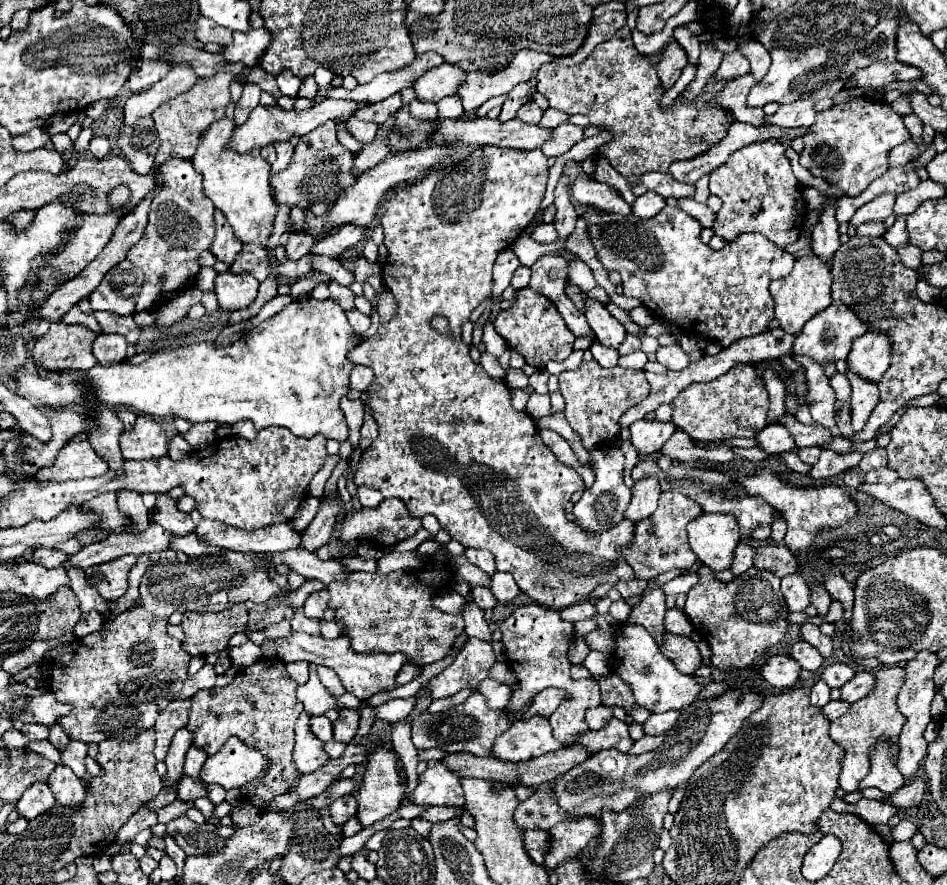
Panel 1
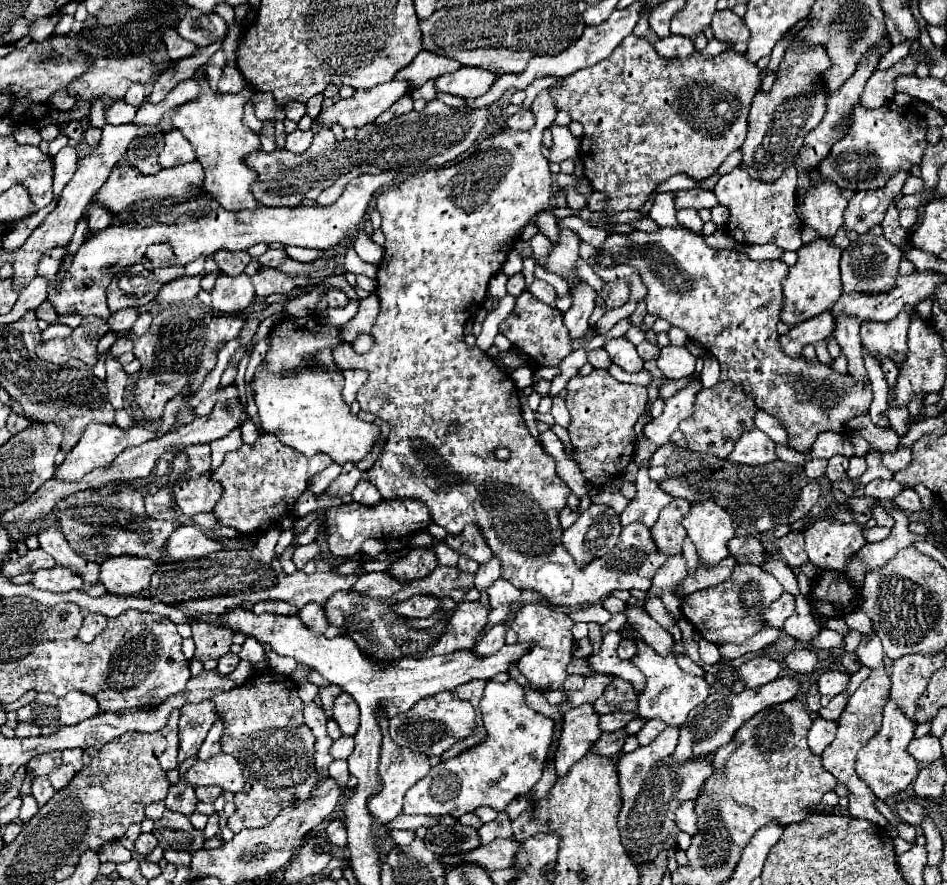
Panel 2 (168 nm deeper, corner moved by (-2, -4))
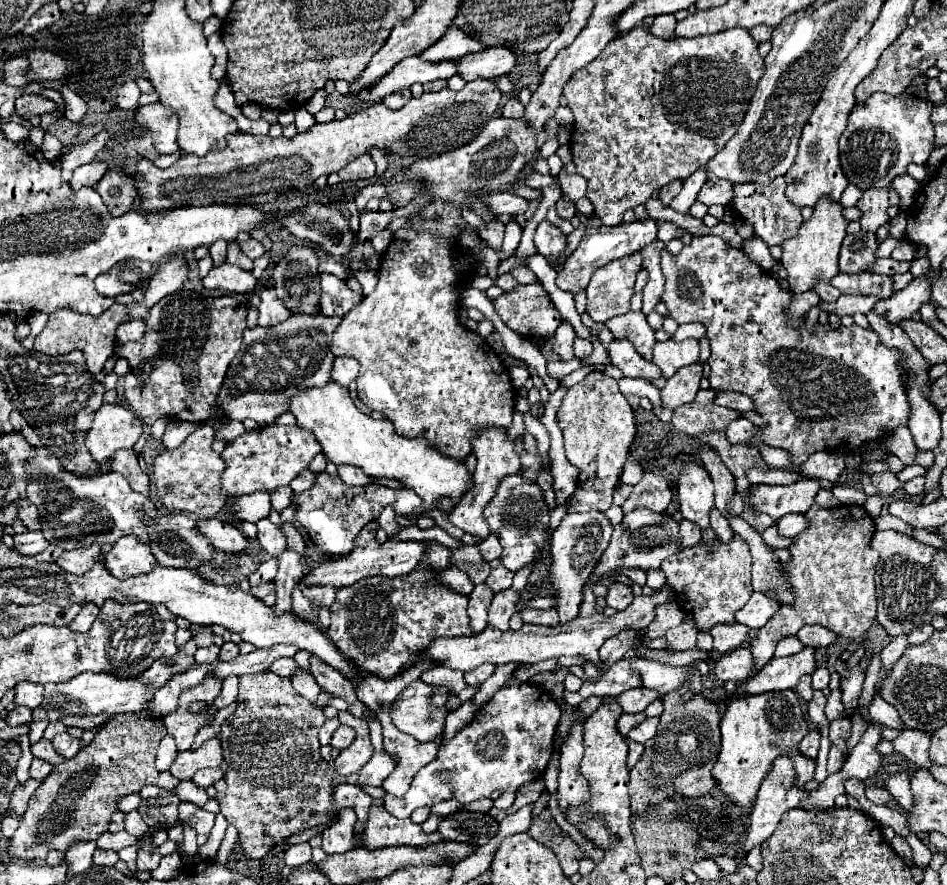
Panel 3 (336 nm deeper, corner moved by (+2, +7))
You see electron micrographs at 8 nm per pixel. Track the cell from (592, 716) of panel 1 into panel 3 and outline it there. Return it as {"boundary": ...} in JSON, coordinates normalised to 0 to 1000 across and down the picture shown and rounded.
{"boundary":[[[667,777],[667,780],[661,780],[653,786],[653,793],[657,793],[657,800],[659,805],[678,805],[682,802],[684,795],[688,795],[691,791],[697,789],[697,782],[695,780],[686,780],[686,777]]]}

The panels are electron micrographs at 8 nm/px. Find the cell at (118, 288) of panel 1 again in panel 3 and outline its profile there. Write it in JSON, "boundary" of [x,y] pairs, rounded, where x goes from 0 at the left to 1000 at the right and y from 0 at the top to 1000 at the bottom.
{"boundary":[[[129,294],[120,298],[114,307],[103,312],[101,328],[108,334],[125,334],[125,332],[137,332],[139,328],[152,328],[154,316],[163,310],[163,301],[148,294]]]}

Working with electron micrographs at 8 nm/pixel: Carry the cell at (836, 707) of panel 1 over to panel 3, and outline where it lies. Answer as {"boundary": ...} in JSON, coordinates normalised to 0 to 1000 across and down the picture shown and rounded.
{"boundary":[[[855,825],[853,832],[847,834],[843,847],[845,847],[847,854],[851,854],[855,859],[862,859],[862,854],[864,854],[864,841],[866,841],[866,827],[864,825]]]}

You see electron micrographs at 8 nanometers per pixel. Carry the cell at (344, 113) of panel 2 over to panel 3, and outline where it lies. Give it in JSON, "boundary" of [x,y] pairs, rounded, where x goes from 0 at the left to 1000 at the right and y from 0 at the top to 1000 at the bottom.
{"boundary":[[[437,63],[437,66],[424,68],[424,72],[420,72],[412,81],[412,86],[405,86],[403,90],[399,90],[397,99],[389,99],[386,104],[380,104],[378,111],[380,111],[380,115],[389,118],[391,113],[405,111],[418,102],[433,99],[439,93],[450,95],[450,93],[458,93],[458,90],[475,90],[482,84],[484,84],[482,68],[465,68],[458,72],[448,66]]]}

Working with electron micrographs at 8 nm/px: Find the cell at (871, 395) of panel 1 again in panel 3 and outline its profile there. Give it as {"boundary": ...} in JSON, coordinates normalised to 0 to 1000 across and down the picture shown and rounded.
{"boundary":[[[864,319],[864,323],[860,328],[866,334],[866,339],[870,339],[870,341],[883,341],[887,334],[885,325],[881,325],[879,321],[872,321],[872,319]]]}

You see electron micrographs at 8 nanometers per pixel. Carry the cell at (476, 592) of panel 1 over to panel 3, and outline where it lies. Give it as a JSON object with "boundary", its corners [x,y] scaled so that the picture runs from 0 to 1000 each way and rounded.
{"boundary":[[[522,603],[511,608],[511,612],[505,619],[507,619],[507,624],[509,624],[513,635],[520,635],[520,633],[524,633],[530,626],[530,617],[528,617],[528,612],[526,612],[526,608]]]}

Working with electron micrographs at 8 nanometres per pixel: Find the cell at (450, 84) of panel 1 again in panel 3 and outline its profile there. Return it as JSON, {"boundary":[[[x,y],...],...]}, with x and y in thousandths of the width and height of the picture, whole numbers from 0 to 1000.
{"boundary":[[[520,52],[520,54],[513,54],[509,56],[509,61],[496,61],[496,63],[490,63],[484,68],[484,79],[486,79],[486,86],[490,90],[501,90],[505,86],[509,88],[524,88],[524,86],[532,86],[532,84],[539,84],[545,75],[545,61],[532,52]]]}

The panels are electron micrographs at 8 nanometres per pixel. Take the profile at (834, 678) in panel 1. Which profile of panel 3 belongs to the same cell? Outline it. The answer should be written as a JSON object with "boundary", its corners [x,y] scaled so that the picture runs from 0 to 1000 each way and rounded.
{"boundary":[[[864,755],[864,757],[857,762],[857,777],[860,777],[860,780],[870,780],[870,777],[874,775],[874,768],[876,768],[874,755]]]}

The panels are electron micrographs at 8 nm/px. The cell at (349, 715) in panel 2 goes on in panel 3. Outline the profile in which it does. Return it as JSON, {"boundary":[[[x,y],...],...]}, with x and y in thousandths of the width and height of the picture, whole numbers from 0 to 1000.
{"boundary":[[[327,741],[327,759],[332,762],[332,766],[340,780],[344,780],[357,789],[363,789],[370,795],[376,791],[372,771],[365,764],[361,764],[357,757],[348,755],[348,750],[344,750],[336,741]]]}

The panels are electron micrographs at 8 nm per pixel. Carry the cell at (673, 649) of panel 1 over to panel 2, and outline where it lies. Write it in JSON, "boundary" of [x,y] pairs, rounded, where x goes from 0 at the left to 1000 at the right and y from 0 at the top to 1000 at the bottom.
{"boundary":[[[665,686],[661,688],[661,695],[663,695],[663,704],[669,704],[669,711],[678,718],[678,722],[682,722],[682,727],[699,742],[703,740],[712,740],[712,742],[718,742],[718,738],[712,736],[712,720],[699,711],[680,688],[674,688],[674,686]]]}

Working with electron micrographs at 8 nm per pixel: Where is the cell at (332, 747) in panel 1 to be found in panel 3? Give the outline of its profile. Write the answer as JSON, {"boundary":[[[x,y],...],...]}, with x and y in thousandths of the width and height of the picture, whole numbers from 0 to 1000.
{"boundary":[[[359,820],[353,827],[353,832],[351,832],[351,843],[357,845],[357,847],[361,847],[361,845],[370,843],[374,838],[374,834],[376,834],[376,827],[370,820]]]}

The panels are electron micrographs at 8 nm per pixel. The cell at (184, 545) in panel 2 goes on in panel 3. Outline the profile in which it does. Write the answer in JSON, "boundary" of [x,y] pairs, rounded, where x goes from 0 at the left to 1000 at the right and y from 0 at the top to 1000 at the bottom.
{"boundary":[[[228,585],[211,588],[209,592],[211,592],[213,603],[218,603],[230,621],[243,624],[243,626],[253,626],[262,621],[262,608],[245,592],[237,592]]]}

